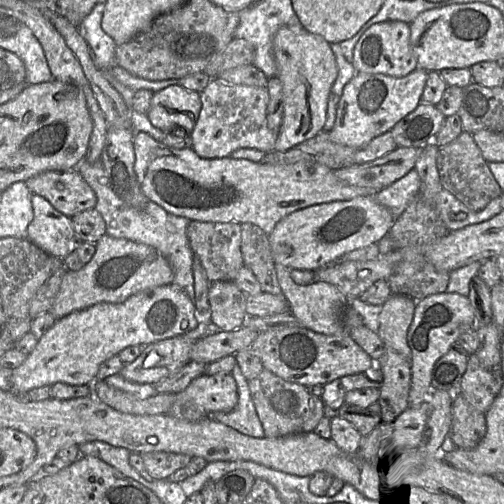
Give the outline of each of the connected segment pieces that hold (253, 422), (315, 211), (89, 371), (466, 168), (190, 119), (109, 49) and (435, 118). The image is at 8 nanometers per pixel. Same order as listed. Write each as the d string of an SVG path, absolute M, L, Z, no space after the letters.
M236 363L232 376L237 385L238 403L231 412L215 412L209 418L236 430L237 432L253 437L264 438L263 426L257 415L253 400L250 395L248 381L244 377L239 365Z
M357 197L297 210L277 223L268 241L275 264L316 272L335 264L351 251L377 243L389 233L393 223L394 217L390 211L374 198Z
M173 283L137 293L122 303L98 303L84 310L72 312L56 320L54 325L39 339L25 361L13 370L10 392L26 394L32 389L43 386L51 387L56 383L74 386L88 385L96 380L102 363L126 347L147 346L164 339L182 336L195 330L197 326L193 301Z
M463 131L454 141L439 147L436 164L442 187L472 211L483 210L491 200L500 197L503 193L473 135L468 132Z
M170 85L153 94L147 116L152 125L162 131L182 127L190 135L200 110L200 93Z
M96 3L79 24L79 33L91 49L92 60L99 70L110 72L118 66L115 57L117 44L101 27L104 4Z
M421 102L390 131L397 147L425 148L441 130L445 119L436 106Z

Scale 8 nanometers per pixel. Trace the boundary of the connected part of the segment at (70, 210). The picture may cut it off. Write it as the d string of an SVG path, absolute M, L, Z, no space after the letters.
M75 168L44 171L25 183L32 194L44 197L69 217L95 208L97 202L95 192Z

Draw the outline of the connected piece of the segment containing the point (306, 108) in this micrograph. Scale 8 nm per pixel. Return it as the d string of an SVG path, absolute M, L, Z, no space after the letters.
M281 27L273 39L277 77L282 84L283 115L274 150L287 151L324 131L328 100L338 77L336 56L331 44L303 27Z

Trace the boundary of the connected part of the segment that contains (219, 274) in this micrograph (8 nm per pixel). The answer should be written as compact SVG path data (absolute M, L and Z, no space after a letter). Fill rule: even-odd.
M190 221L187 236L193 254L203 266L210 282L234 281L244 266L241 254L241 231L238 223Z

